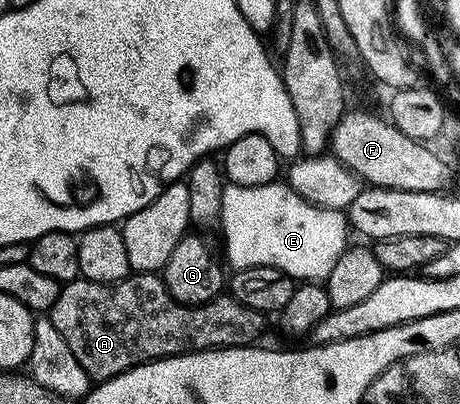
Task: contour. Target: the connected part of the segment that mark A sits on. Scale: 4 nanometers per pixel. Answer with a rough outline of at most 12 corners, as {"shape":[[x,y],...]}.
{"shape":[[162,275],[64,284],[49,319],[92,381],[249,348],[265,316]]}

